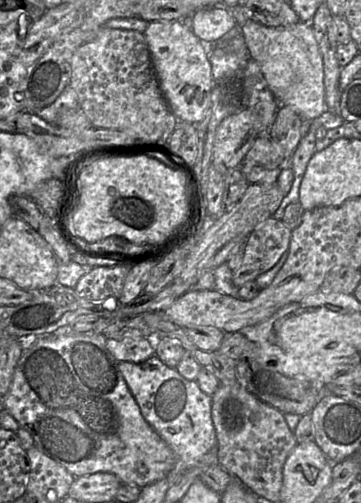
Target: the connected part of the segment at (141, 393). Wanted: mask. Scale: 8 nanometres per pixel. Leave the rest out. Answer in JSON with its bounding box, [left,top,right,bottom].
[118,355,217,486]

